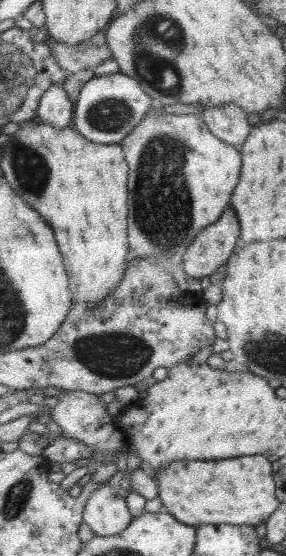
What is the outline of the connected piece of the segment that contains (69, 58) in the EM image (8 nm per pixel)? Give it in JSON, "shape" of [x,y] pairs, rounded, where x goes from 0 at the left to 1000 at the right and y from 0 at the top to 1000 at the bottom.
{"shape":[[[364,56],[339,58],[339,63],[325,65],[318,72],[276,81],[192,76],[164,67],[161,72],[213,121],[234,124],[248,133],[332,124],[357,110],[392,104],[388,94],[371,83]]]}

